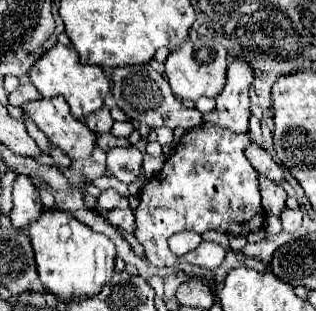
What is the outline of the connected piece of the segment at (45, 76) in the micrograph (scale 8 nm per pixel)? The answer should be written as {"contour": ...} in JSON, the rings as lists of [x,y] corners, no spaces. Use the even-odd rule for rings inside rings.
{"contour":[[[56,44],[46,54],[42,54],[42,58],[30,68],[28,76],[30,76],[30,82],[42,94],[42,98],[64,96],[72,110],[72,116],[78,120],[84,120],[86,114],[102,108],[104,96],[110,90],[110,84],[108,84],[108,78],[104,76],[104,72],[98,66],[80,64],[78,52],[74,52],[72,46],[64,46],[64,44]]]}

